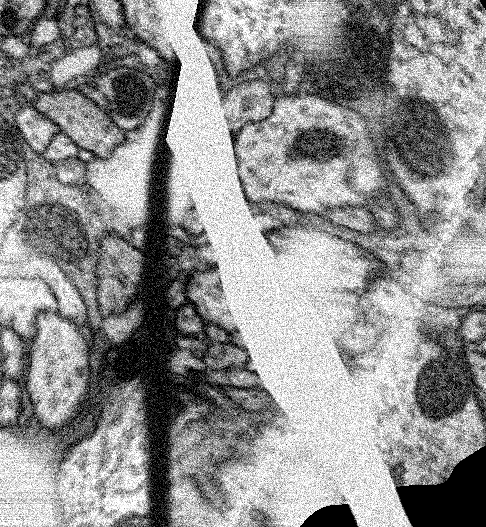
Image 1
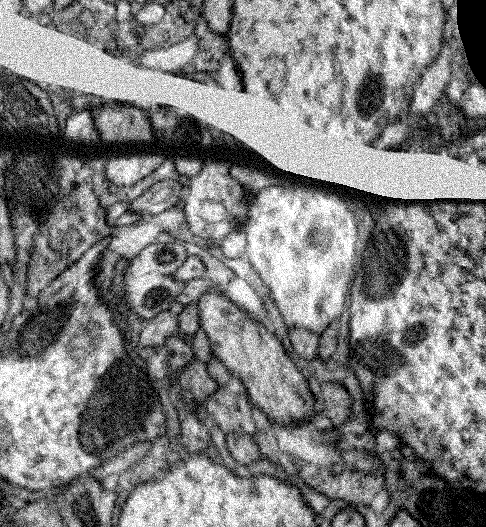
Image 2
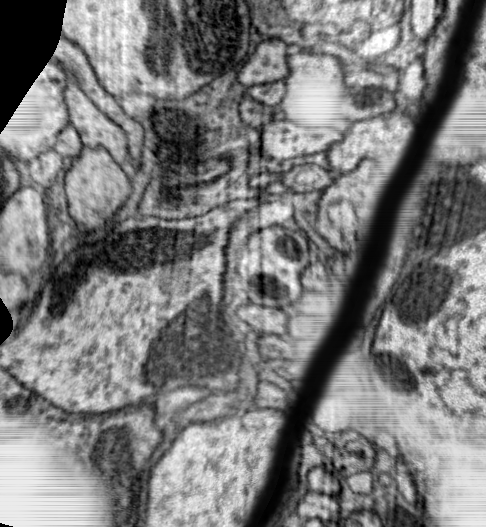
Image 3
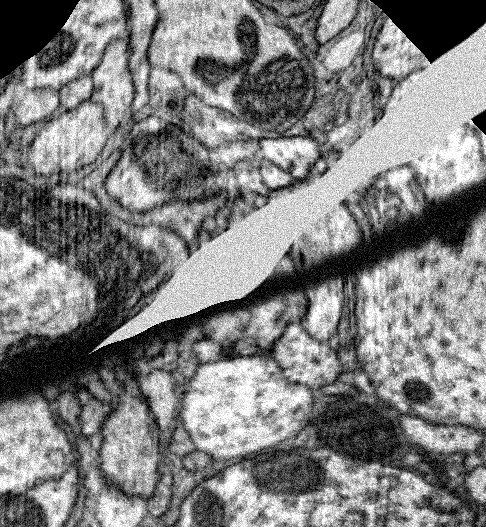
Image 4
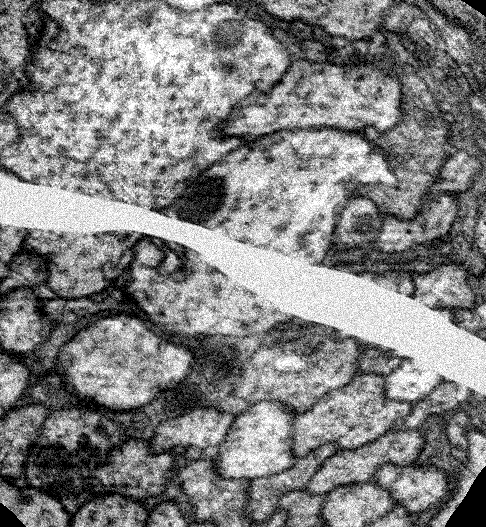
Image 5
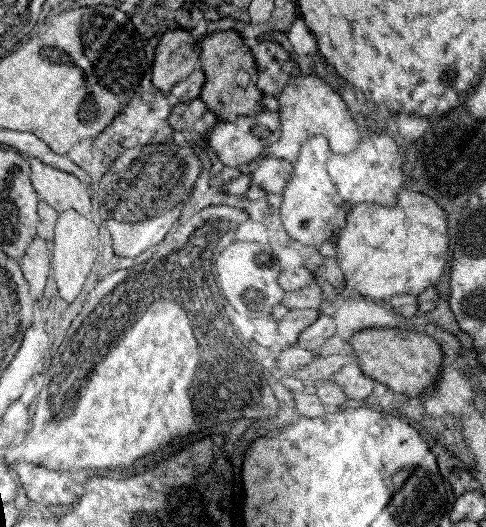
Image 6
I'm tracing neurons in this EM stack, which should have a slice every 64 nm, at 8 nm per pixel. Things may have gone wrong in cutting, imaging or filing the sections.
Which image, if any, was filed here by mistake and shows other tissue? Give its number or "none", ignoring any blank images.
5

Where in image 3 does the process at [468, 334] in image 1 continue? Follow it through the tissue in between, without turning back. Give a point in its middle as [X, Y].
[323, 481]

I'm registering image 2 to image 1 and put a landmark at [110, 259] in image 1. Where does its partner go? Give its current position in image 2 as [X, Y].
[67, 229]

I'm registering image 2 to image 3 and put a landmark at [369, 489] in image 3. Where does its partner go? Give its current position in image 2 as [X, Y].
[394, 498]

